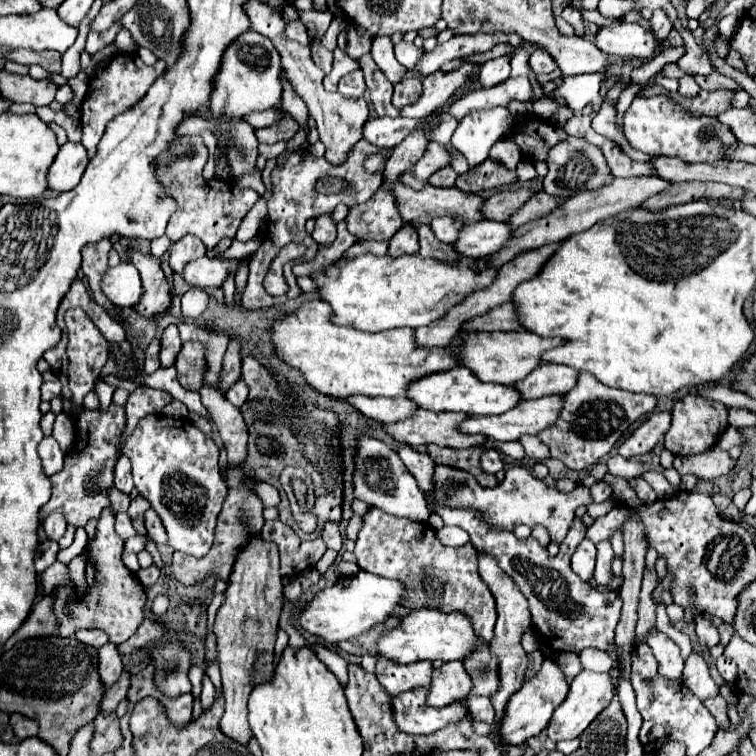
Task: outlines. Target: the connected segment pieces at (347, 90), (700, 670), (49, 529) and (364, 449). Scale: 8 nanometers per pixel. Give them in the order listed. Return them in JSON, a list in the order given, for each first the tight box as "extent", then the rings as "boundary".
[{"extent":[338,71,366,99],"boundary":[[[354,71],[354,73],[348,73],[346,77],[342,77],[340,83],[338,83],[338,91],[344,97],[350,97],[350,99],[362,97],[364,91],[366,91],[366,83],[364,83],[362,71]]]},{"extent":[682,651,719,701],"boundary":[[[692,651],[686,657],[686,667],[684,667],[682,681],[702,701],[705,701],[709,697],[715,697],[719,692],[719,687],[709,673],[708,661],[698,651]]]},{"extent":[42,509,66,541],"boundary":[[[62,509],[50,513],[50,515],[44,519],[42,525],[44,525],[44,531],[48,533],[48,537],[50,537],[52,541],[58,541],[58,539],[64,535],[64,531],[66,531],[66,519],[64,519],[64,515],[62,515]]]},{"extent":[354,437,430,523],"boundary":[[[362,437],[358,441],[354,493],[360,501],[396,517],[404,517],[404,519],[418,521],[418,523],[426,523],[430,517],[426,497],[422,495],[422,489],[418,487],[418,483],[414,483],[414,477],[402,467],[402,461],[386,443],[372,439],[372,437]]]}]

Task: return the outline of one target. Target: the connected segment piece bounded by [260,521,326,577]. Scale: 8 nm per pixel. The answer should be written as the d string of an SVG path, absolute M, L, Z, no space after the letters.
M266 521L266 527L262 529L260 537L278 545L282 577L292 577L308 567L314 567L326 551L326 543L320 537L314 541L302 541L282 521Z

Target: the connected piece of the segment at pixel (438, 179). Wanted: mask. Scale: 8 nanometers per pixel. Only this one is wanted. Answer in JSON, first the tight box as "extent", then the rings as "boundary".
{"extent":[428,165,458,187],"boundary":[[[446,165],[446,167],[438,169],[436,173],[432,173],[430,179],[428,179],[428,183],[434,185],[434,187],[454,187],[456,177],[458,177],[458,173],[450,165]]]}

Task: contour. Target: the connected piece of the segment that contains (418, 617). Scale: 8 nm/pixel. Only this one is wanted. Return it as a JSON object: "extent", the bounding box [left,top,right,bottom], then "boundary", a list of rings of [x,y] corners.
{"extent":[376,609,478,665],"boundary":[[[418,609],[400,619],[400,625],[382,633],[376,641],[376,657],[390,659],[400,665],[416,663],[422,659],[428,661],[454,661],[464,659],[474,649],[478,637],[472,631],[470,621],[462,613],[440,613],[434,609]]]}

